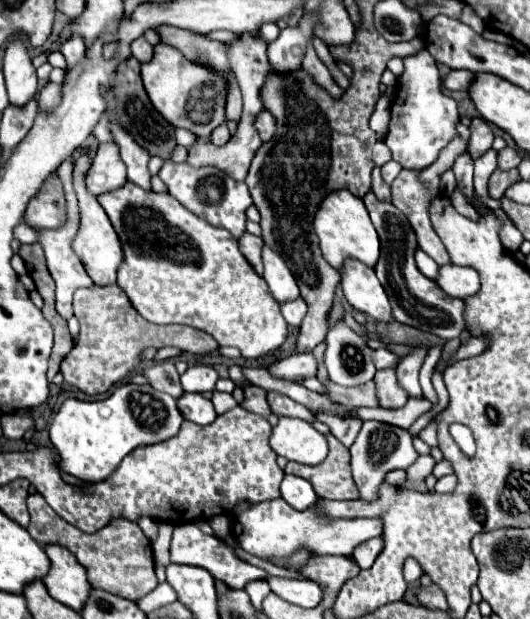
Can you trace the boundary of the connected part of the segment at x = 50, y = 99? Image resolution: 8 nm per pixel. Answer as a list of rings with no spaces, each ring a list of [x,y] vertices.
[[[48,83],[48,85],[40,91],[38,99],[40,99],[40,107],[42,107],[42,109],[44,109],[44,107],[54,107],[56,103],[60,103],[60,85]]]

